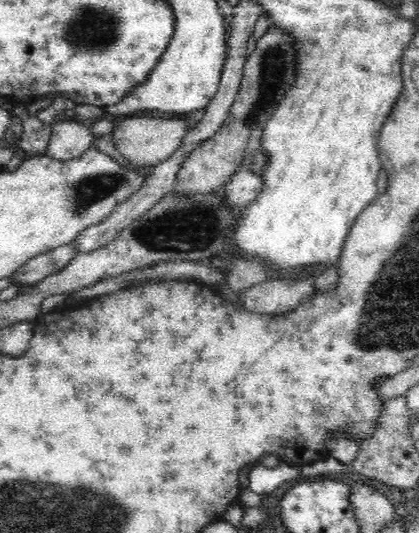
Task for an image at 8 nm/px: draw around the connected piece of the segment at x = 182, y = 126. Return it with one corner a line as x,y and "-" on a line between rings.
181,114
175,117
148,117
137,116
118,122
114,127
112,134
114,135
114,145
117,150
130,163
137,165
157,165
171,157
182,144
182,139
187,132
193,128
189,127
191,120
184,120

